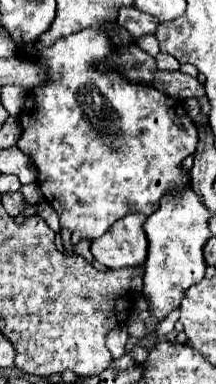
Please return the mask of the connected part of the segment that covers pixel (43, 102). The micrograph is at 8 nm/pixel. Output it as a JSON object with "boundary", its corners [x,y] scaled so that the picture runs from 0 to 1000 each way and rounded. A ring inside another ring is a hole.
{"boundary":[[[384,76],[273,102],[245,122],[144,138],[144,154],[199,154],[227,169],[227,206],[125,247],[106,289],[88,294],[106,346],[79,383],[162,419],[190,503],[264,549],[282,591],[329,602],[338,638],[375,622],[449,622],[542,570],[597,555],[718,555],[745,513],[847,503],[847,492],[884,482],[884,451],[847,451],[838,424],[903,398],[903,320],[875,310],[838,263],[792,258],[708,221],[634,221],[532,185],[486,190],[440,180],[505,143],[514,112],[458,76]]]}

